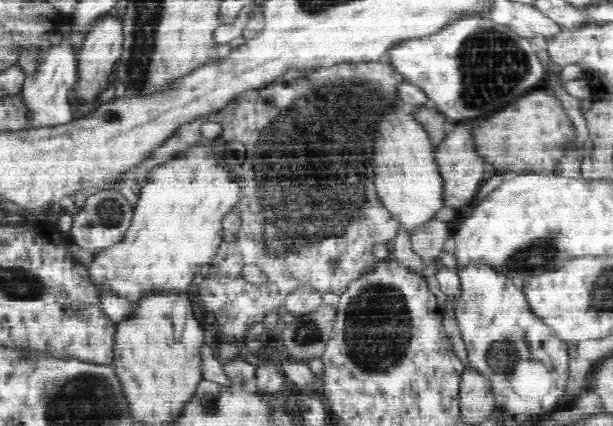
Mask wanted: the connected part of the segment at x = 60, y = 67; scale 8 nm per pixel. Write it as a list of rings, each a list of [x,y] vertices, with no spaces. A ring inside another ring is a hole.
[[[63,40],[60,45],[52,46],[49,54],[38,64],[34,74],[24,77],[22,89],[17,97],[24,109],[24,118],[27,120],[27,127],[53,127],[59,124],[72,122],[73,108],[67,101],[69,90],[76,87],[78,79],[76,78],[78,63],[70,45]]]

